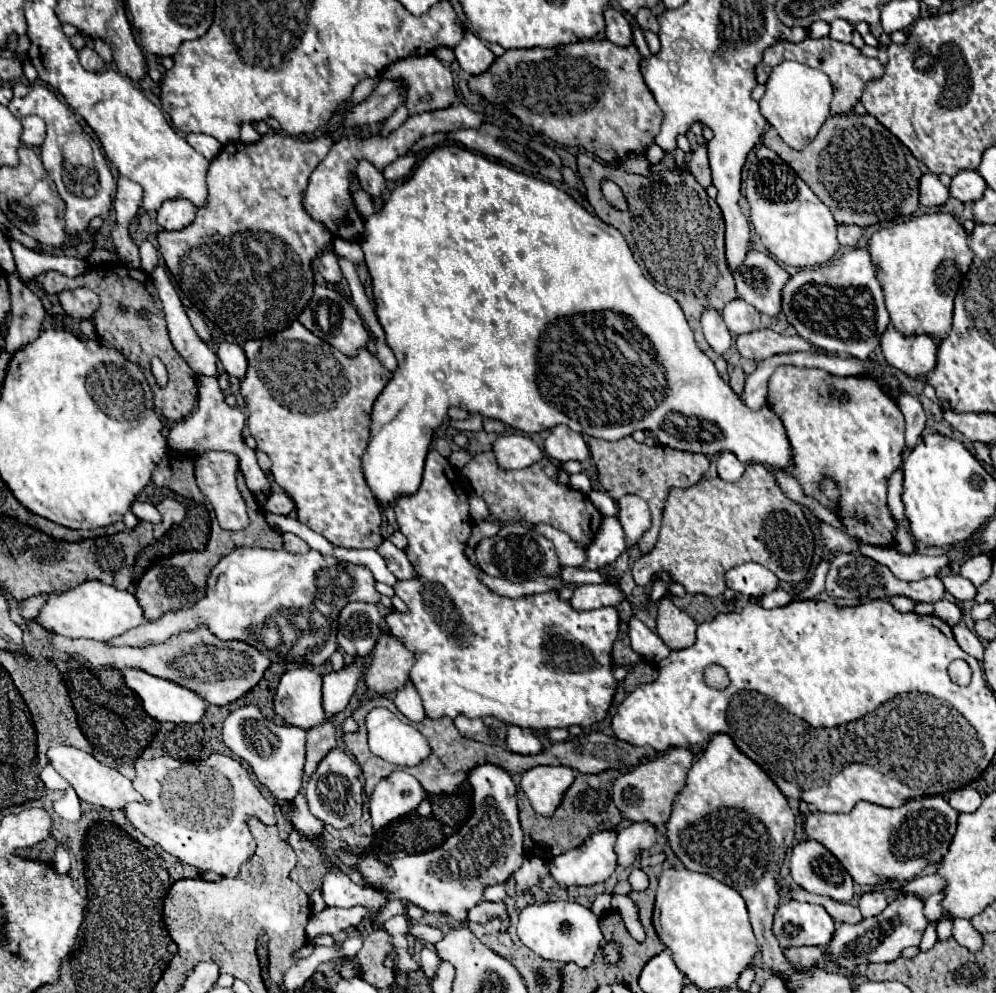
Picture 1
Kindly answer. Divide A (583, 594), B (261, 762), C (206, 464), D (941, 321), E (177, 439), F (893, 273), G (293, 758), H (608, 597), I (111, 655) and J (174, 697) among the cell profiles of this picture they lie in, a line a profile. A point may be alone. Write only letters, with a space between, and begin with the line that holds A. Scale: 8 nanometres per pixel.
A H
B G
C
D F
E
I
J

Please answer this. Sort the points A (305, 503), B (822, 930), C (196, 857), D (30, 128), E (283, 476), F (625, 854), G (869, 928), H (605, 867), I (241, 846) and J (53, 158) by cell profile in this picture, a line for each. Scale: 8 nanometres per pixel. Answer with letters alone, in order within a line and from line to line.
A E
B
C I
D
F
G
H
J

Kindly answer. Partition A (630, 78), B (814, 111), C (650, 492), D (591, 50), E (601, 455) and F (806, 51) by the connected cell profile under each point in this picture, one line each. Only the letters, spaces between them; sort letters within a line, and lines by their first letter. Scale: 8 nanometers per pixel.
A D
B
C E
F

